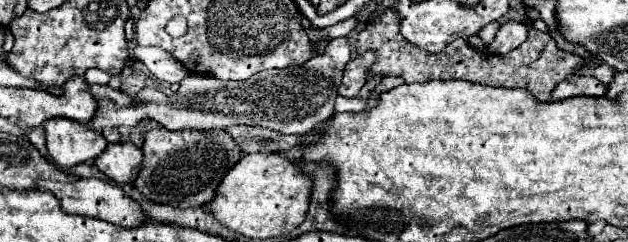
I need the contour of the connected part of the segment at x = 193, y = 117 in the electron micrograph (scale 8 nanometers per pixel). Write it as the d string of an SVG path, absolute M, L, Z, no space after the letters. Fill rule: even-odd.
M335 38L327 44L323 54L309 58L305 64L289 66L289 70L265 70L241 82L223 82L215 76L189 74L181 82L179 90L171 96L165 96L153 88L145 88L133 98L109 86L91 84L89 92L97 100L97 110L89 122L89 128L101 132L107 126L137 126L141 120L149 118L167 130L219 130L235 124L251 124L275 130L279 134L307 134L317 130L333 114L341 74L349 60L349 40Z

